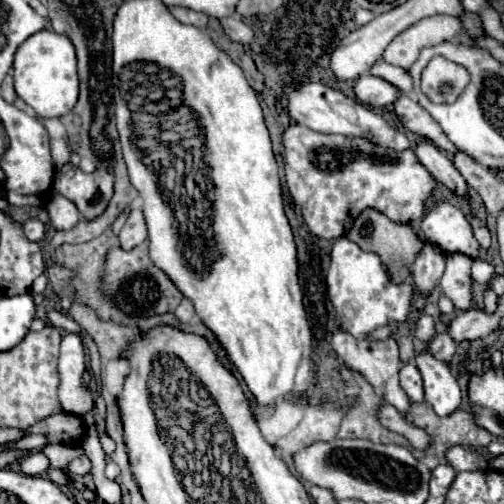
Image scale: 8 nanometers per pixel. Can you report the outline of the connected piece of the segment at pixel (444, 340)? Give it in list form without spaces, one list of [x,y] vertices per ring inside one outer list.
[[[444,329],[442,333],[438,333],[438,335],[430,341],[430,347],[428,347],[428,351],[430,351],[436,359],[440,359],[440,361],[444,361],[444,363],[450,363],[452,355],[456,353],[456,349],[458,349],[458,343],[456,343],[456,339],[452,339],[452,335],[448,335],[448,329]]]

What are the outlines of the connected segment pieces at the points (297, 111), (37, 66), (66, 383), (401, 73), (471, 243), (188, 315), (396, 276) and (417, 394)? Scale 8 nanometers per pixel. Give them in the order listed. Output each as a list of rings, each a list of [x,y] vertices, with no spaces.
[[[306,83],[300,87],[286,87],[286,95],[288,95],[290,117],[300,125],[310,127],[312,131],[336,133],[336,135],[348,135],[348,137],[364,137],[364,139],[372,139],[372,143],[380,143],[382,147],[388,147],[394,151],[406,151],[410,147],[408,137],[402,131],[390,127],[382,115],[374,113],[372,109],[358,103],[356,99],[346,97],[342,91],[336,91],[322,83]]]
[[[42,29],[30,35],[14,55],[14,85],[18,97],[28,103],[38,117],[62,117],[72,111],[78,99],[76,51],[68,35]]]
[[[68,333],[62,337],[58,359],[58,373],[60,373],[58,397],[66,413],[84,415],[94,409],[92,391],[82,383],[84,371],[86,371],[86,355],[82,339],[74,333]]]
[[[384,59],[376,61],[376,63],[372,65],[370,73],[376,75],[376,77],[382,77],[382,79],[386,79],[386,81],[390,81],[390,83],[396,85],[398,89],[402,89],[404,93],[408,93],[408,91],[412,89],[412,77],[408,75],[408,71],[402,69],[402,67],[384,63]]]
[[[436,203],[430,213],[424,215],[420,237],[438,245],[444,253],[464,253],[478,257],[478,241],[464,213],[448,203]]]
[[[182,299],[182,303],[176,307],[176,317],[184,323],[188,323],[194,317],[194,307],[192,307],[190,299]]]
[[[364,209],[356,219],[354,219],[354,225],[352,229],[348,231],[346,235],[348,239],[352,239],[356,245],[360,245],[364,251],[376,251],[384,263],[384,267],[388,269],[392,281],[396,283],[402,283],[406,281],[406,273],[408,273],[408,267],[410,263],[414,263],[416,255],[420,253],[424,241],[416,235],[416,231],[410,227],[410,225],[402,225],[402,223],[392,223],[386,215],[382,215],[380,211],[376,209]]]
[[[406,363],[406,365],[402,365],[402,369],[400,369],[398,373],[400,373],[400,385],[402,385],[402,389],[406,391],[406,395],[408,395],[414,403],[424,401],[422,377],[420,377],[420,371],[416,369],[416,365],[414,365],[414,363]]]

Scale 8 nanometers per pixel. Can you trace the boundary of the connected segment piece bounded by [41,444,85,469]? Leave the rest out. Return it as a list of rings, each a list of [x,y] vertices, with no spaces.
[[[60,444],[48,445],[41,451],[49,459],[51,467],[56,469],[64,468],[70,461],[85,454],[79,447],[72,448]]]

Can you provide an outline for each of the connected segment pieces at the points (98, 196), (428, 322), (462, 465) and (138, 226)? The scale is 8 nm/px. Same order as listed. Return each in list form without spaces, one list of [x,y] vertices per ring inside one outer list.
[[[74,167],[72,171],[56,175],[52,191],[74,201],[84,219],[94,219],[106,209],[114,193],[114,177],[104,169],[82,173]]]
[[[422,315],[416,323],[416,329],[414,329],[414,335],[420,339],[420,341],[430,341],[434,335],[436,335],[436,329],[434,329],[434,319],[430,315]]]
[[[460,445],[450,447],[446,451],[446,459],[456,471],[474,471],[474,469],[486,469],[488,467],[486,461],[480,461],[474,453],[470,453],[468,449],[464,449]]]
[[[132,209],[120,231],[122,249],[132,249],[132,247],[140,245],[146,237],[148,237],[148,231],[146,231],[146,221],[142,215],[142,209]]]

